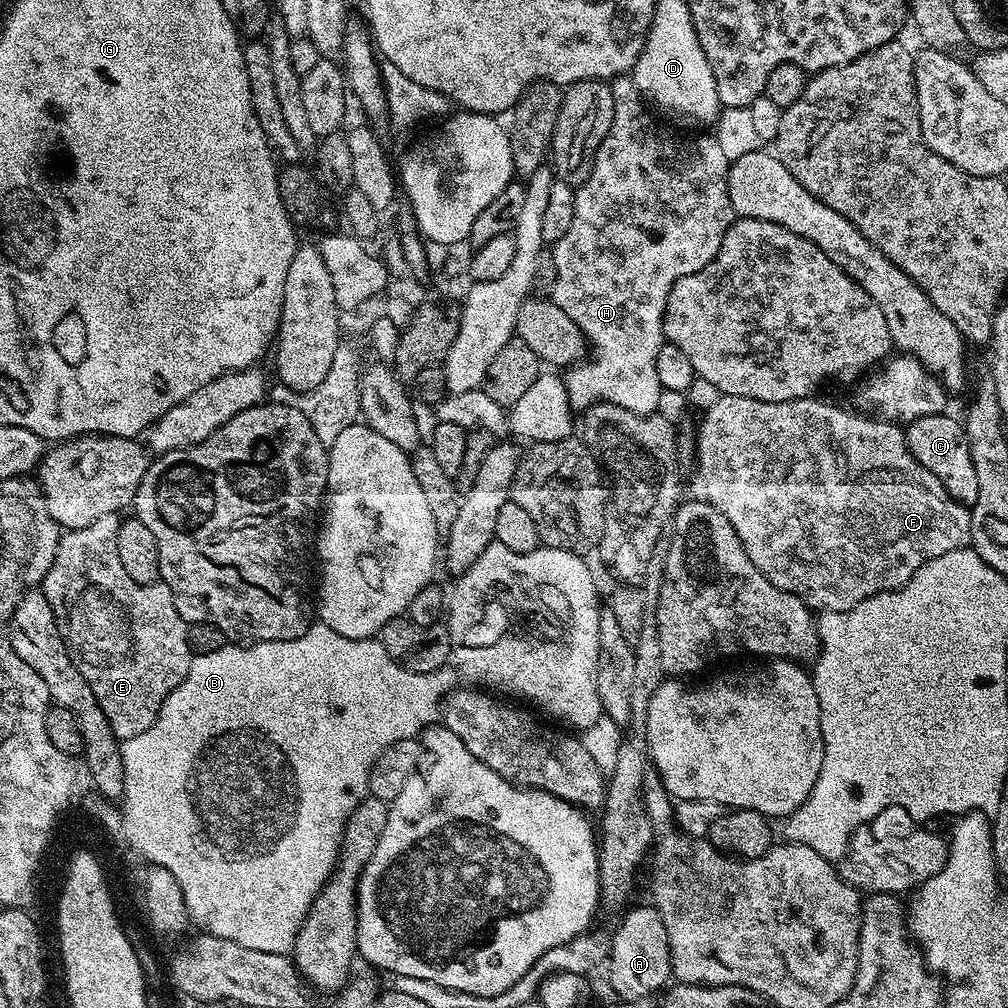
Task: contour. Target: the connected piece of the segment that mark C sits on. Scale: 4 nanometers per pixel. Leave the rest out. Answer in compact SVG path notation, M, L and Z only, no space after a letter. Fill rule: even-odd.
M948 415L923 416L911 421L906 428L908 449L923 468L930 470L930 474L934 474L938 482L942 482L949 496L953 496L959 504L971 506L978 498L978 478L974 474L970 446L964 433L963 423L957 417L955 420Z

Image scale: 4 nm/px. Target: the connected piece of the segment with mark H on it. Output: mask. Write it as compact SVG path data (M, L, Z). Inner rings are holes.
M631 75L617 76L611 81L612 93L614 94L614 122L610 122L610 130L607 138L598 146L598 154L594 158L594 170L590 178L586 178L584 184L576 188L576 201L574 202L574 222L570 222L570 230L562 234L558 243L551 245L550 251L554 258L554 270L556 281L551 299L584 332L589 345L596 352L596 360L585 359L583 362L569 367L568 376L563 377L564 385L570 398L570 406L577 413L583 414L594 404L613 404L622 406L622 410L630 410L639 416L650 416L657 411L659 396L661 394L660 383L658 382L658 350L665 344L664 339L664 311L666 302L670 298L670 290L678 278L686 278L686 274L694 274L702 270L718 254L718 246L722 246L722 238L726 230L731 226L732 221L737 219L737 214L730 206L730 194L728 193L728 165L730 161L726 154L722 154L722 146L718 146L715 135L692 136L687 140L684 136L675 136L664 128L656 125L656 120L651 116L649 105L643 96L640 95L638 86L633 82Z

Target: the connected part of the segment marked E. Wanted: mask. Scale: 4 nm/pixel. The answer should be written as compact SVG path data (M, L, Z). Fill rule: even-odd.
M113 514L98 518L85 528L65 531L42 591L54 610L58 630L74 666L78 666L82 678L90 682L90 690L94 690L94 698L110 722L110 730L123 742L150 730L164 699L188 677L194 653L188 645L190 625L178 614L170 586L163 582L139 584L126 574L116 541L121 523L121 517Z

